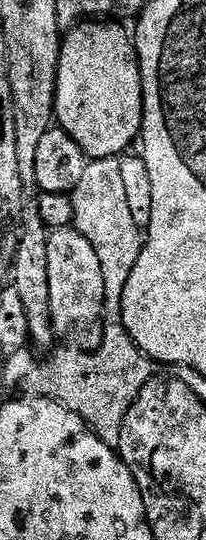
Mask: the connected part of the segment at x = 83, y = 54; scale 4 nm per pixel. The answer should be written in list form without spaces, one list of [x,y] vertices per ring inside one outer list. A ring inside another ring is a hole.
[[[86,20],[75,25],[70,34],[61,39],[62,51],[58,57],[58,87],[54,93],[54,113],[61,129],[67,130],[80,144],[87,159],[113,158],[121,155],[142,133],[142,92],[144,72],[138,66],[138,51],[131,35],[125,34],[110,20]]]

